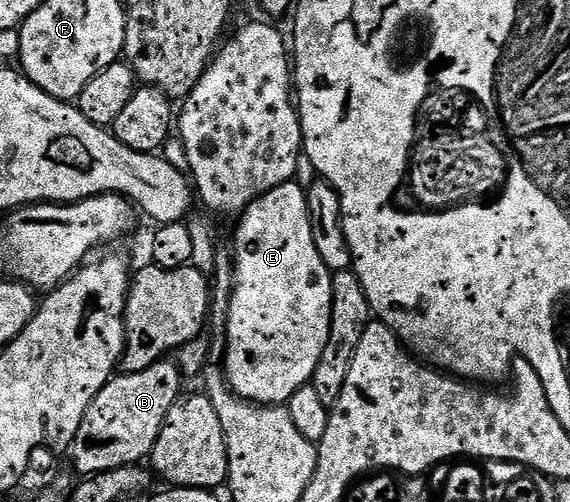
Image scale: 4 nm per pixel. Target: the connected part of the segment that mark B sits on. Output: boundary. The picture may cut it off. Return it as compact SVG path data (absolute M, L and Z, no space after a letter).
M173 360L152 364L143 371L119 374L109 380L92 400L69 448L79 475L119 469L148 459L171 406L182 395L181 383L181 370Z

